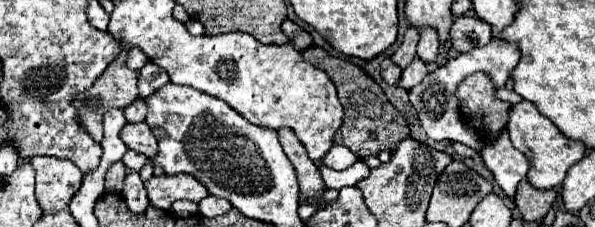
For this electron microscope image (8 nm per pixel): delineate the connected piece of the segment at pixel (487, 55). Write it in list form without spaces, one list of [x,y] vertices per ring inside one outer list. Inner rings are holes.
[[[492,38],[486,46],[464,52],[458,58],[454,58],[454,60],[446,62],[444,66],[440,66],[438,70],[430,72],[422,80],[422,84],[418,84],[410,90],[410,104],[414,106],[416,116],[420,120],[420,126],[424,128],[428,138],[462,142],[462,144],[466,144],[474,150],[482,150],[484,144],[478,138],[478,134],[474,134],[474,130],[470,130],[470,126],[462,126],[462,118],[458,118],[458,98],[454,98],[454,90],[456,90],[458,82],[462,82],[462,78],[466,78],[474,72],[480,72],[480,70],[492,76],[496,88],[502,88],[518,62],[520,62],[520,48],[516,44],[506,42],[502,38]]]

